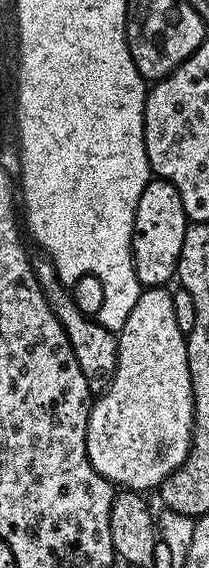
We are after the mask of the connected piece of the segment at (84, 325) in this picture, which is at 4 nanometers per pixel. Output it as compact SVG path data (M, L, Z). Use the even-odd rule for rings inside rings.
M44 255L32 258L33 278L41 286L51 311L59 319L67 339L71 343L71 351L75 351L75 359L79 359L79 371L83 371L83 379L89 381L89 392L98 395L108 387L109 381L115 375L117 361L118 334L114 330L103 327L92 316L89 317L73 302L73 297L68 293L66 286L59 280L53 262Z

